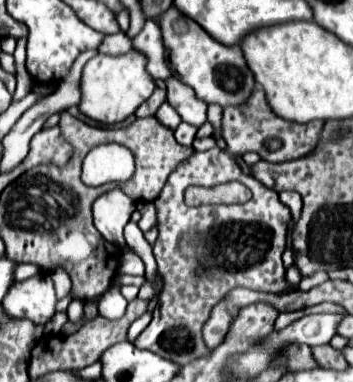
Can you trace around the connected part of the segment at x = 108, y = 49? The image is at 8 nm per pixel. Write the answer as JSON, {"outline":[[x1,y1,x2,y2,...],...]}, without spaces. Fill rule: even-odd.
{"outline":[[125,32,105,36,103,44,99,46,99,52,109,54,109,56,119,56,119,54,129,52,129,50,131,50,131,40,125,36]]}

